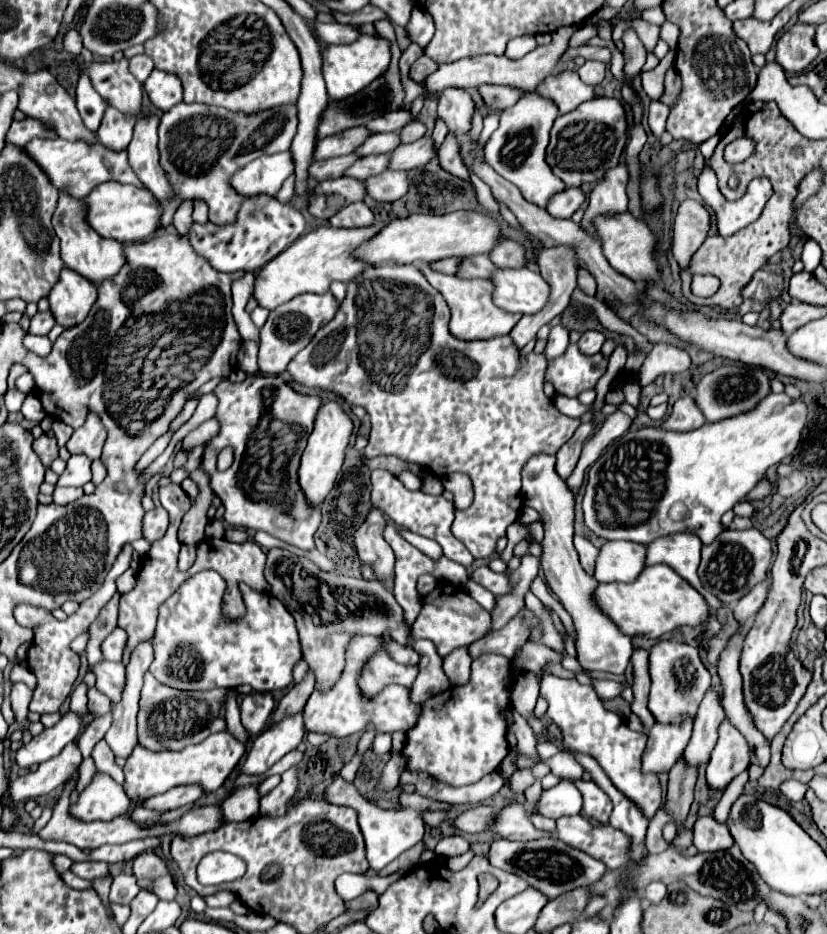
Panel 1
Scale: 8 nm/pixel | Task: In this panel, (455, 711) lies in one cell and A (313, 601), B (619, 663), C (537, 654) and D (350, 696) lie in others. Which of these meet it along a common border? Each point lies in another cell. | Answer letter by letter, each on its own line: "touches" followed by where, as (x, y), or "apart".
A: touches (436, 693)
B: apart
C: touches (514, 665)
D: touches (417, 719)

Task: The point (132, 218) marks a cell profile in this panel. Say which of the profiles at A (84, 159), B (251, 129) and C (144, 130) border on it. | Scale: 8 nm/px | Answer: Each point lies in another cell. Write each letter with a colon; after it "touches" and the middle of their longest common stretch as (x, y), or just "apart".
A: touches (115, 181)
B: touches (160, 213)
C: touches (151, 191)

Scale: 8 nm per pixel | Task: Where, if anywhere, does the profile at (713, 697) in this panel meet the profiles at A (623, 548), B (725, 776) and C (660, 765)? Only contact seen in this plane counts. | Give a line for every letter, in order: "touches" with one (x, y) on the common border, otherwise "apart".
A: apart
B: touches (715, 742)
C: touches (690, 735)

